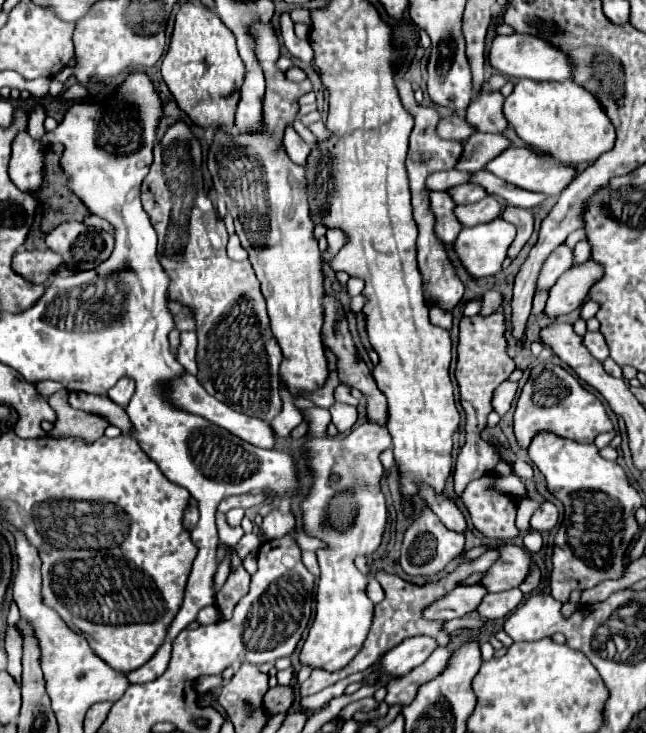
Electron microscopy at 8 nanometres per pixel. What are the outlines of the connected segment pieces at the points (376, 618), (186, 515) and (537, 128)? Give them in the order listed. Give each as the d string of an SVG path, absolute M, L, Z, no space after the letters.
M485 552L483 556L471 560L471 562L461 562L451 574L447 574L445 578L441 580L433 580L433 582L425 582L425 584L411 584L411 582L405 582L403 578L399 578L397 574L389 574L385 570L379 570L375 574L377 582L383 586L385 590L385 600L375 604L375 612L373 612L373 622L371 622L371 630L367 634L367 640L363 642L363 650L355 656L355 660L351 660L351 664L347 664L347 668L341 668L339 672L323 672L321 668L315 668L311 672L311 676L301 684L301 696L309 696L309 694L317 694L321 692L323 688L327 686L333 686L335 682L347 678L349 674L355 674L355 672L363 672L367 668L371 668L377 658L387 652L389 648L393 648L395 644L399 644L401 640L405 638L411 638L411 636L433 636L437 640L439 646L447 646L449 642L449 634L441 632L441 622L429 622L429 620L423 620L421 618L421 610L425 606L429 606L431 602L435 602L439 596L447 594L451 588L457 586L459 580L463 578L469 578L471 574L477 574L477 572L485 572L497 558L495 552Z
M189 504L183 512L183 528L191 530L197 524L197 520L199 520L199 510L193 504Z
M519 80L513 92L505 98L503 114L529 148L535 148L559 162L595 162L603 152L609 152L614 147L616 131L607 114L601 110L597 98L573 80Z

